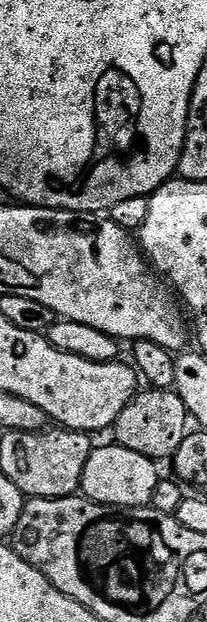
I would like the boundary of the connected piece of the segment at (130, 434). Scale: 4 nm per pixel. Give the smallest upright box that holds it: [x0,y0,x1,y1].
[114,388,190,460]

